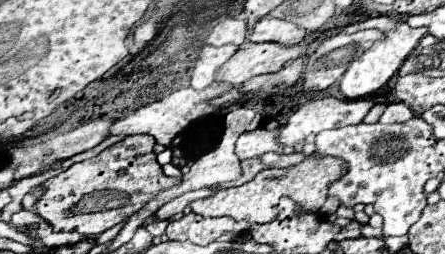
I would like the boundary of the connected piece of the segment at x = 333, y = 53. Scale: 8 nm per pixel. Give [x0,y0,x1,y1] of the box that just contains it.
[304,29,386,91]

